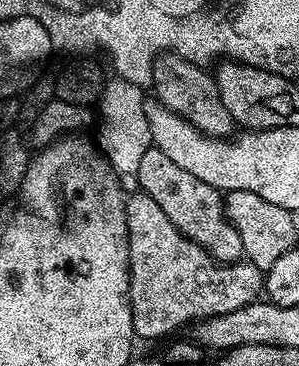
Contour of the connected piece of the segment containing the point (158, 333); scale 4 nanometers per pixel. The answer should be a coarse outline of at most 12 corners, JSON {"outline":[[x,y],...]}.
{"outline":[[141,193],[126,200],[135,336],[247,307],[252,262],[223,265]]}

